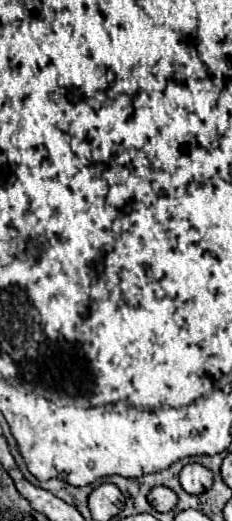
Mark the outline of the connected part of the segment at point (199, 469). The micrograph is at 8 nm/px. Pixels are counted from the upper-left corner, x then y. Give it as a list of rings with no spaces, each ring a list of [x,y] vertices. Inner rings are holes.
[[[186,464],[180,472],[180,484],[188,494],[202,494],[212,488],[212,472],[202,464]]]

